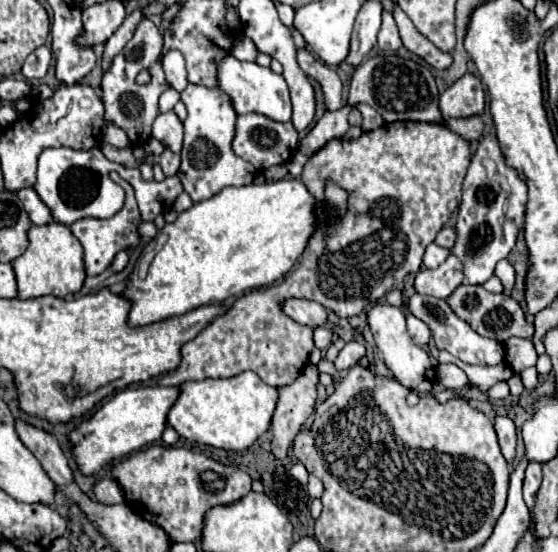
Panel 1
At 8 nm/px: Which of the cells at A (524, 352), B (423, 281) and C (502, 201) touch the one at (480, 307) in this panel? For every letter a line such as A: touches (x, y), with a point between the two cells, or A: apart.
A: touches (517, 336)
B: touches (453, 291)
C: touches (472, 283)

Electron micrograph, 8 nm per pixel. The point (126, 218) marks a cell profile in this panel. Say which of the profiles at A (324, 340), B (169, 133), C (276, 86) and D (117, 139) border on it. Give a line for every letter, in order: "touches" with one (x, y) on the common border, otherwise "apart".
A: apart
B: apart
C: apart
D: apart

